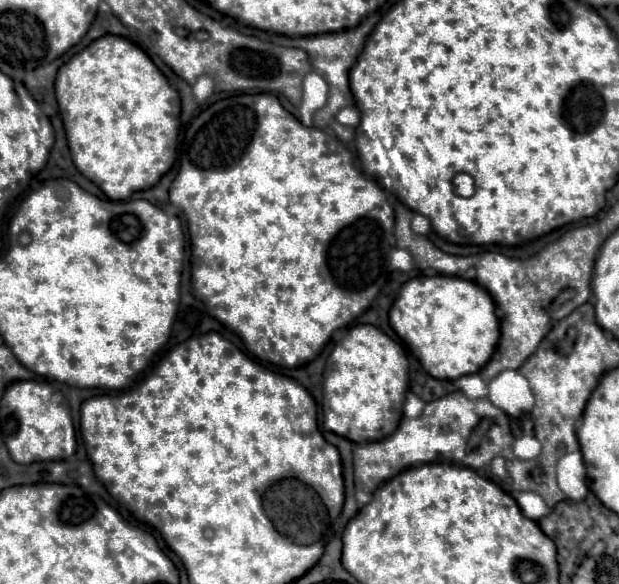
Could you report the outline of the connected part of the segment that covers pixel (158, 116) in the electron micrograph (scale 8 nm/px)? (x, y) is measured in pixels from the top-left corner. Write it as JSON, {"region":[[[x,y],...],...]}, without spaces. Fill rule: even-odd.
{"region":[[[103,35],[93,41],[59,69],[55,95],[75,167],[87,179],[97,183],[109,199],[127,199],[133,191],[149,189],[172,168],[181,113],[179,93],[167,83],[165,75],[155,67],[149,55],[133,41],[119,35]]]}

